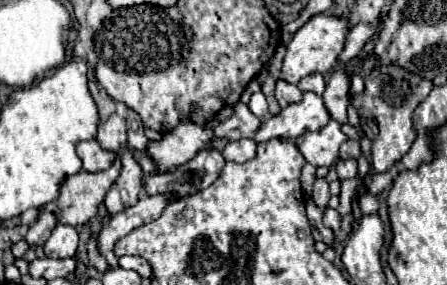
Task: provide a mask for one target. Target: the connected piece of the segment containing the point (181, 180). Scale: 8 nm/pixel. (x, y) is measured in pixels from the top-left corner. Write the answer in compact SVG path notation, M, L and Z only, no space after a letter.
M205 148L191 162L187 162L185 166L179 166L175 172L157 174L157 176L147 174L145 190L147 190L147 194L177 190L177 196L183 198L183 196L195 194L195 192L211 186L217 180L223 164L225 164L225 160L221 158L219 150Z

